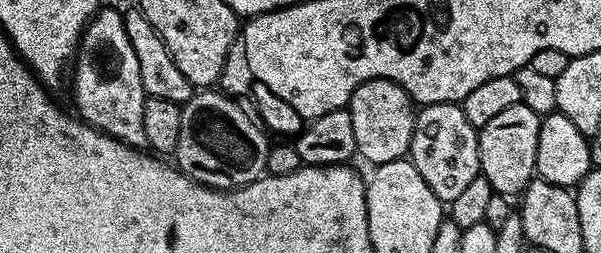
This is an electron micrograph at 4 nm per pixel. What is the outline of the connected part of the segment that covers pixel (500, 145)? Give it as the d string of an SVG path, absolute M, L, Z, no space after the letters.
M524 103L516 106L508 106L508 110L503 110L497 118L488 121L488 126L478 129L478 153L480 154L480 175L488 178L494 192L499 192L501 196L511 198L521 197L522 193L530 185L530 181L535 179L536 173L536 142L540 138L540 126L542 117L536 114L536 110L528 110Z

